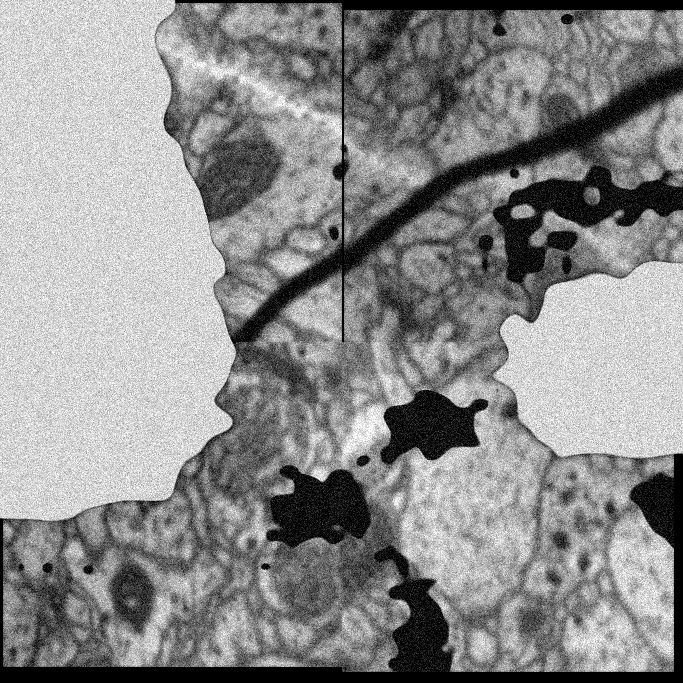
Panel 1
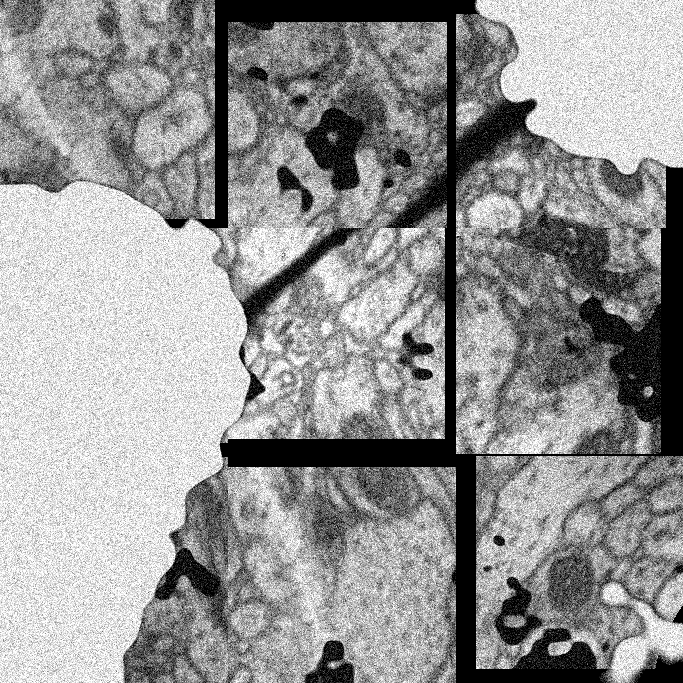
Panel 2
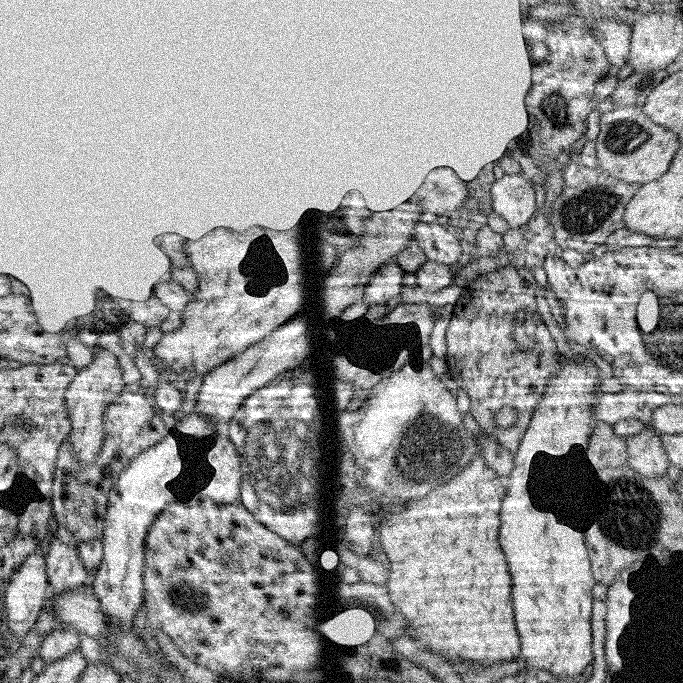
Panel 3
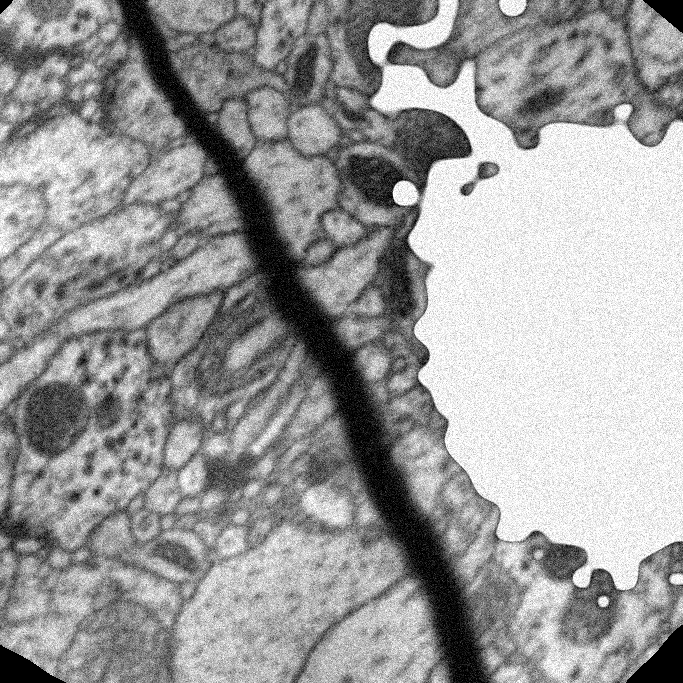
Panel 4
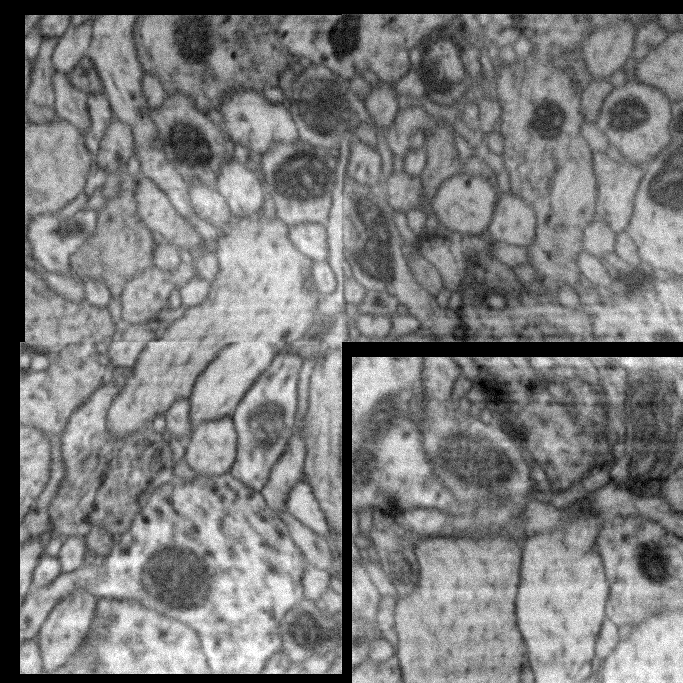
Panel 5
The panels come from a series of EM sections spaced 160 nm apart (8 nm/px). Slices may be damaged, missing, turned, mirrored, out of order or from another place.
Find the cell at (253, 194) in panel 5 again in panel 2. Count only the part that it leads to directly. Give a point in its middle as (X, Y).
(234, 123)

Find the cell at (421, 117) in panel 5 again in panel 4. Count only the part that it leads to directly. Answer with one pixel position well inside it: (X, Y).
(446, 148)

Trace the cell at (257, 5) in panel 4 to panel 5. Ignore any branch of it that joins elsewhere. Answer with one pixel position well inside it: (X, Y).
(70, 104)

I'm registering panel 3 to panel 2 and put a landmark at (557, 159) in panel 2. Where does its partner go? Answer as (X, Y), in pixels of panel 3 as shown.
(560, 140)

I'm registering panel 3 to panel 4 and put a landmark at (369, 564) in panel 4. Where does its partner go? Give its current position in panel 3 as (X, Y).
(473, 508)

